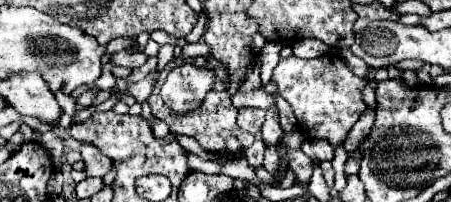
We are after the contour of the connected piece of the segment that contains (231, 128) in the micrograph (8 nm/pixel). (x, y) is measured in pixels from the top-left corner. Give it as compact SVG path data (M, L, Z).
M204 56L204 58L190 58L188 62L194 62L194 64L208 64L208 66L214 66L216 68L216 84L214 84L214 90L210 90L210 94L206 94L204 98L204 104L202 104L202 110L194 110L194 114L186 114L186 116L178 116L178 114L170 114L170 110L166 110L166 104L162 102L160 94L156 92L156 88L152 90L150 98L148 98L148 104L152 106L154 114L158 118L162 118L172 132L176 134L184 134L184 136L190 136L194 138L206 152L210 154L220 154L224 156L224 146L228 150L228 140L238 140L240 138L240 126L236 124L236 116L238 116L238 108L232 104L232 98L228 94L228 88L226 88L226 78L228 78L228 66L216 58L210 58L210 56Z

